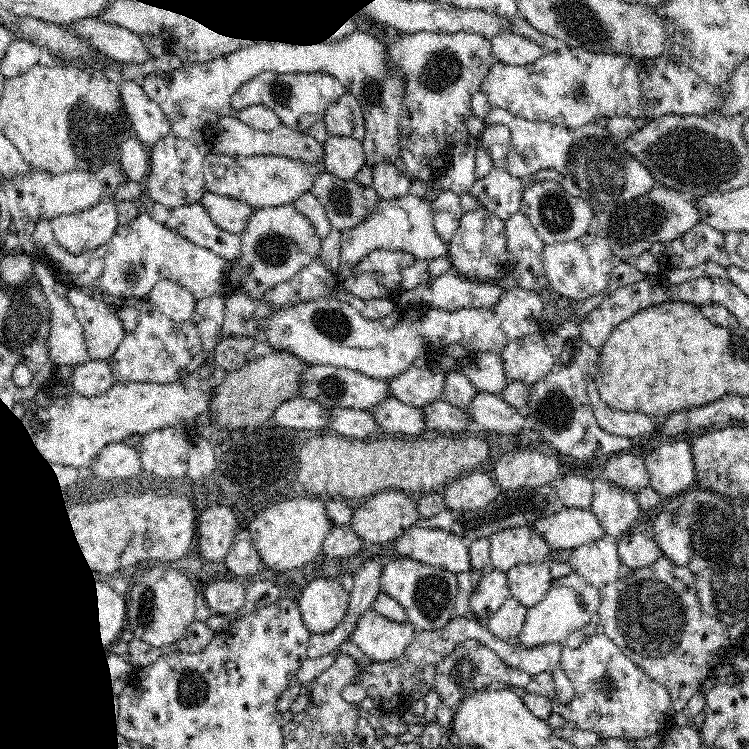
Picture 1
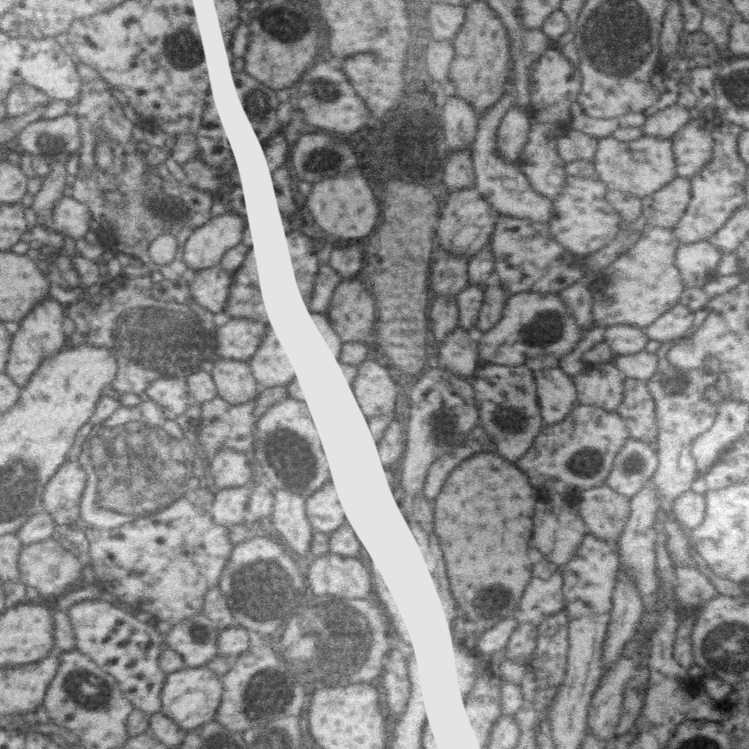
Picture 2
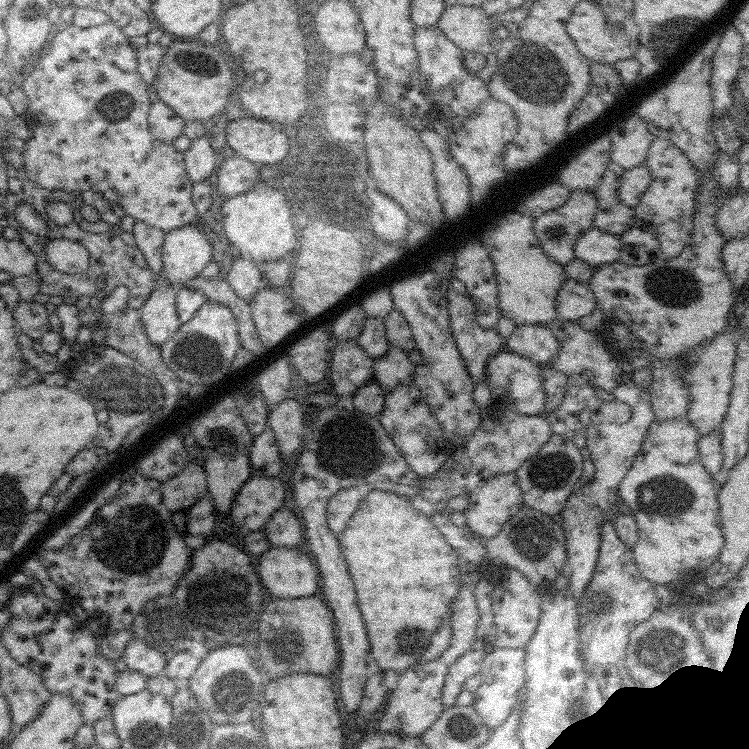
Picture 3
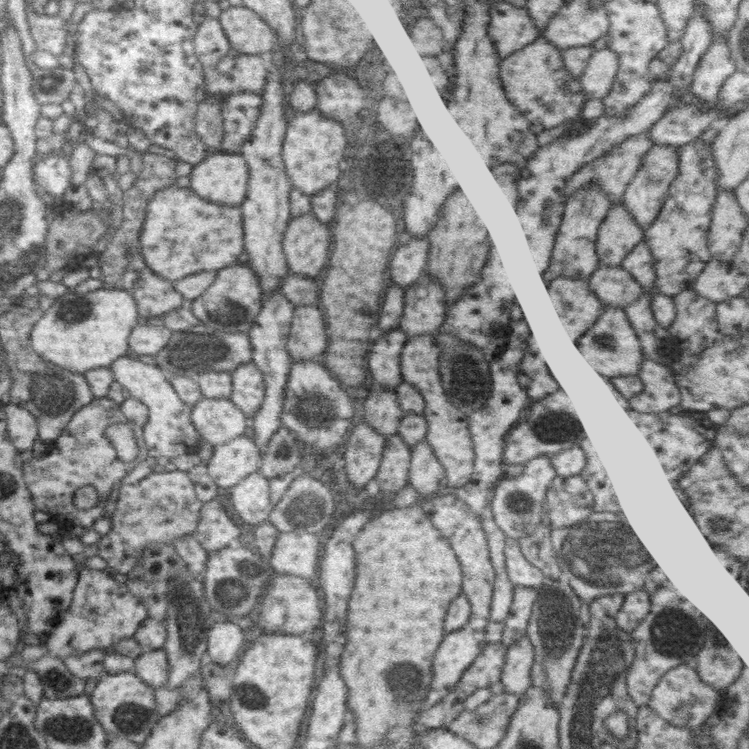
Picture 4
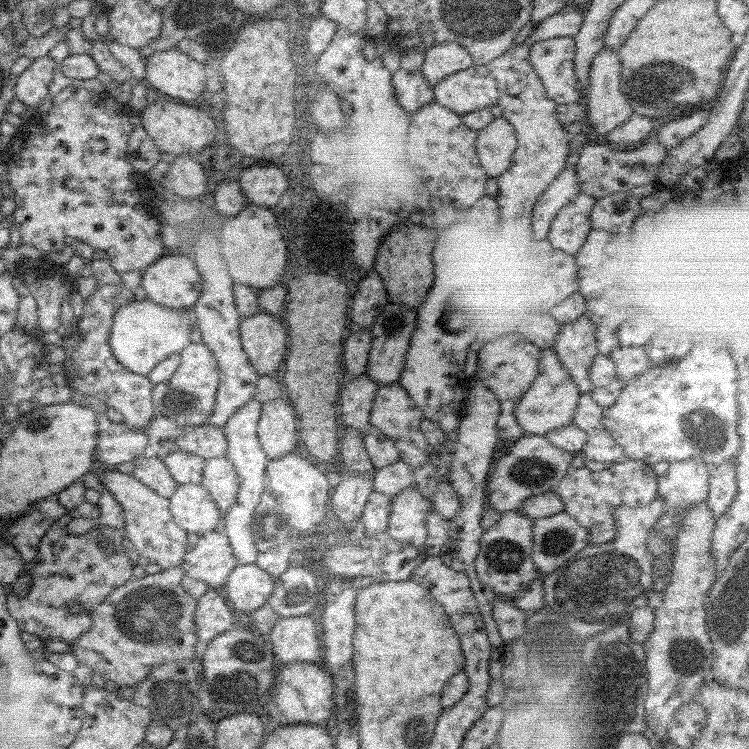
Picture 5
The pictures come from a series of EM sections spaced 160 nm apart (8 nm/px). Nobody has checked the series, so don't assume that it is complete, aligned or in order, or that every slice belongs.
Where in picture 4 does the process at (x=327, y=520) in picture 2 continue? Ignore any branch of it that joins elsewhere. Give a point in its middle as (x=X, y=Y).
(x=250, y=499)

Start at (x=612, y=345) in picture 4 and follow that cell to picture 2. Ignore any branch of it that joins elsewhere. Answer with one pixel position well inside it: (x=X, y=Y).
(x=639, y=286)

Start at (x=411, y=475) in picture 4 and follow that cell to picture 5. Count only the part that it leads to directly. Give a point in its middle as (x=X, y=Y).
(x=405, y=525)

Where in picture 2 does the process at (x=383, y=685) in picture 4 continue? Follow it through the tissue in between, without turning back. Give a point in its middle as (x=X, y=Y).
(x=484, y=517)

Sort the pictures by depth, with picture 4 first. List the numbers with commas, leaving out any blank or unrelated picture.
4, 5, 1, 3, 2

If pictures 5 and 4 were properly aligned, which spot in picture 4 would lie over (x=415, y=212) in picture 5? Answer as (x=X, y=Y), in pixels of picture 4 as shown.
(x=505, y=135)

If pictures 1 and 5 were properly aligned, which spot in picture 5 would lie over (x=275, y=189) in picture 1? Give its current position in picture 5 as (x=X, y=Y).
(x=597, y=263)

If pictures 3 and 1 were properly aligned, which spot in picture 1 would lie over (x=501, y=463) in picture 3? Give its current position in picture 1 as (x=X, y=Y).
(x=548, y=262)

